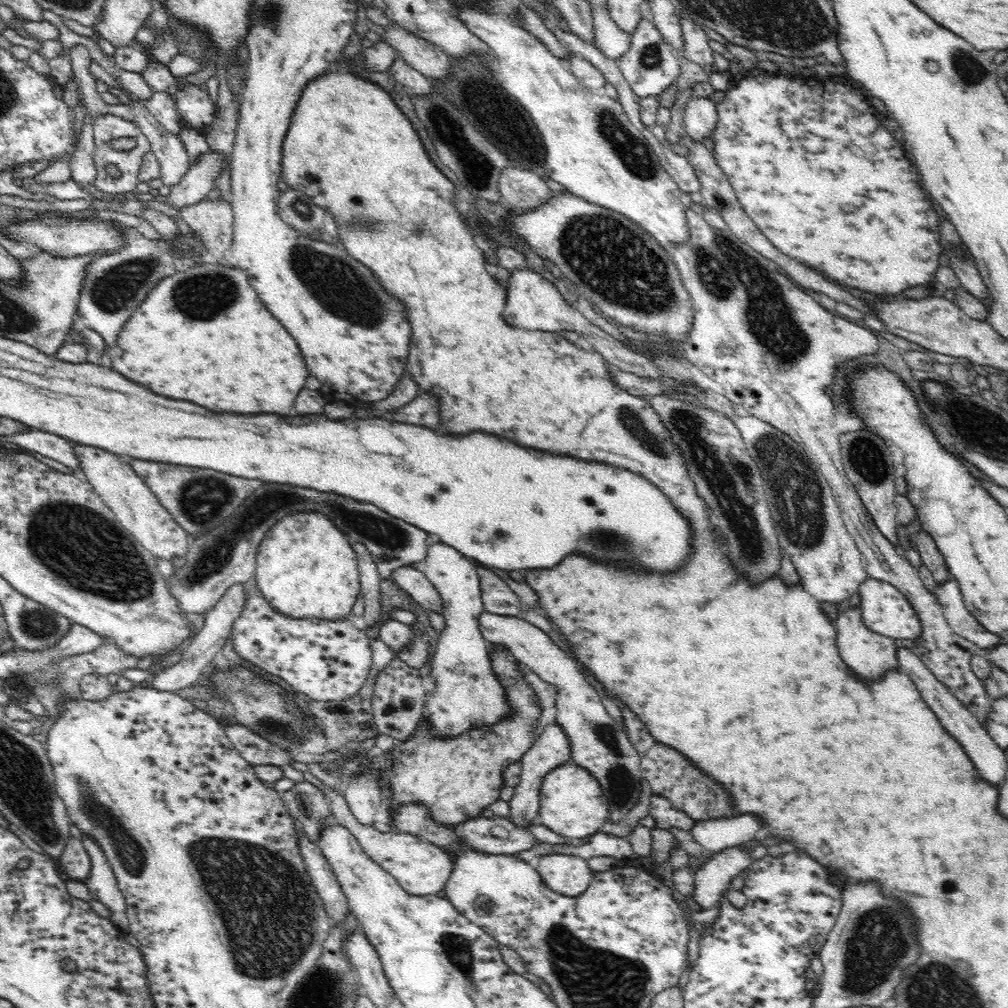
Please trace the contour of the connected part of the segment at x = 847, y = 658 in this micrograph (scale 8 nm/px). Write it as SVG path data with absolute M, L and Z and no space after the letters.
M848 608L840 612L832 611L831 617L837 630L837 645L842 660L856 674L864 678L879 677L886 670L895 670L902 672L899 665L899 645L893 638L878 634L870 630L863 621L861 609Z

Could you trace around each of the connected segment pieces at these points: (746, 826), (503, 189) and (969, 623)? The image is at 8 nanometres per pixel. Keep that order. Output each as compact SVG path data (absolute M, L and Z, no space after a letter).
M748 814L697 821L695 825L690 831L692 839L702 848L706 848L708 854L743 846L745 843L759 843L766 835L764 825L760 824L760 820Z
M510 167L499 178L498 197L508 200L516 210L529 211L548 202L554 192L542 178L527 169Z
M952 578L947 583L940 584L935 590L935 595L938 603L943 606L948 624L956 634L970 640L983 650L990 650L1005 643L1000 636L980 624L980 621L967 609L956 579Z

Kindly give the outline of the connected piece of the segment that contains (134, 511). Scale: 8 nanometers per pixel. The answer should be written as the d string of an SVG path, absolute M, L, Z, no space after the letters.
M71 442L74 454L81 464L80 476L88 484L92 485L94 491L101 497L101 499L112 509L114 515L119 520L119 524L136 538L137 542L141 544L146 550L149 550L158 559L172 560L173 558L185 556L189 551L189 544L192 542L194 536L189 535L184 528L180 526L169 514L168 509L162 506L162 503L156 499L156 496L149 491L144 480L140 478L128 463L124 463L118 455L107 450L81 445Z

